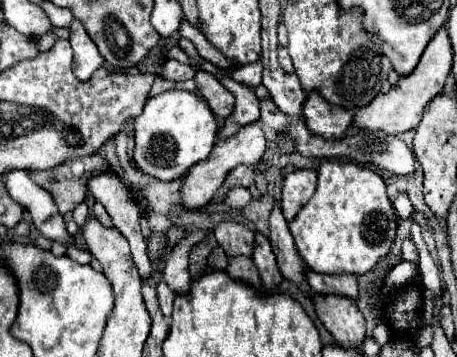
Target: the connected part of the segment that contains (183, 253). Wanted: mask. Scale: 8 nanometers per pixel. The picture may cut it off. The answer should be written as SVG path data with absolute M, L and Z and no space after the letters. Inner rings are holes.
M197 232L197 234L191 234L187 240L183 240L179 246L175 246L165 270L163 270L163 280L169 284L171 290L177 290L177 292L187 292L189 284L191 284L191 276L189 276L189 250L193 244L197 244L207 232Z

